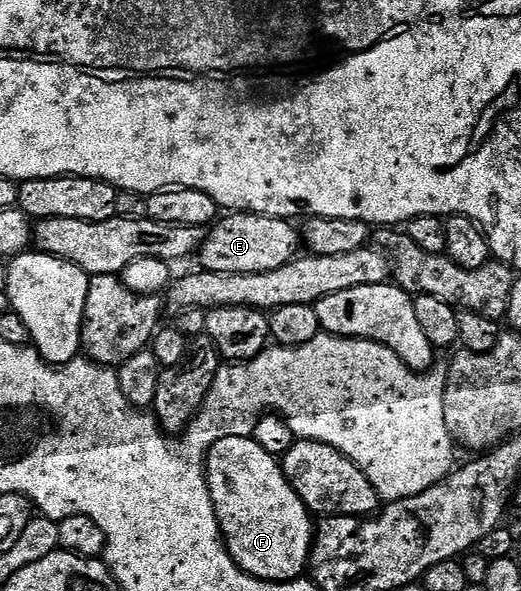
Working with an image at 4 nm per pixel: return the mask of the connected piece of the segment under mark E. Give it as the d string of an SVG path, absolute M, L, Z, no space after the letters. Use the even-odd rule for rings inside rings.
M237 212L220 219L206 233L199 251L200 269L224 274L258 274L275 272L298 257L297 245L303 242L292 221L288 218L272 218L266 214Z

